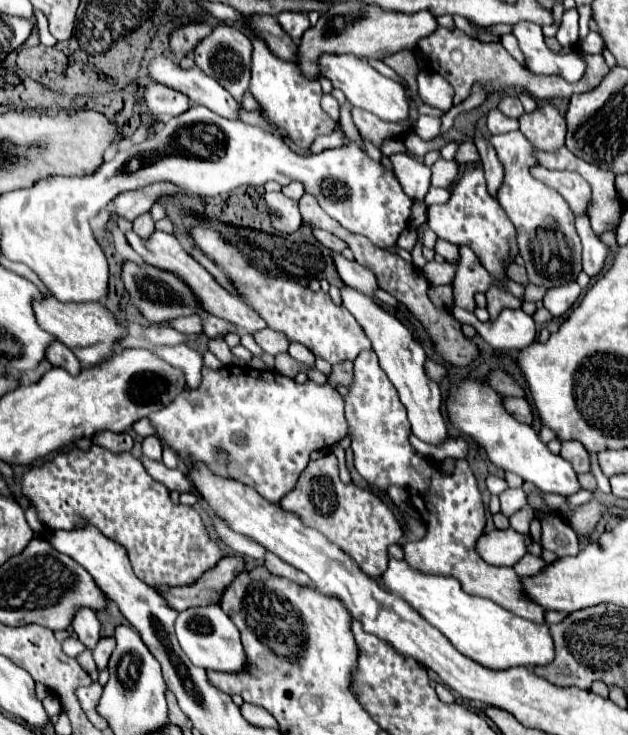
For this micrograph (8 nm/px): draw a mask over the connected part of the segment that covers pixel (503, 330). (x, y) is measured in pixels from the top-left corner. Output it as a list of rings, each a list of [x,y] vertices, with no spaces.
[[[457,306],[453,308],[452,313],[461,324],[472,325],[495,350],[519,350],[529,346],[537,338],[535,322],[523,310],[507,308],[491,324],[480,322],[474,313]]]

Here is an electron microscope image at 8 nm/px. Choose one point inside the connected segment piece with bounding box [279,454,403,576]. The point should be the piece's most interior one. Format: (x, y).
(357, 521)

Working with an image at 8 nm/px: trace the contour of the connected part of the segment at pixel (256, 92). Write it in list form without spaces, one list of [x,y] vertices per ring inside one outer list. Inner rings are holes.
[[[253,38],[253,66],[251,66],[251,94],[259,102],[263,114],[271,124],[285,130],[289,138],[301,146],[309,148],[313,140],[321,134],[331,134],[335,122],[321,110],[321,84],[319,80],[305,80],[295,64],[279,60],[271,54],[261,38]]]

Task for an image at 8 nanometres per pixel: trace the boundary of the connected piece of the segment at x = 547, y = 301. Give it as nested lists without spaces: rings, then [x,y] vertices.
[[[577,282],[573,284],[563,284],[561,288],[551,288],[547,290],[547,294],[543,296],[543,306],[555,316],[563,316],[571,306],[573,302],[579,298],[581,294],[581,286]]]

